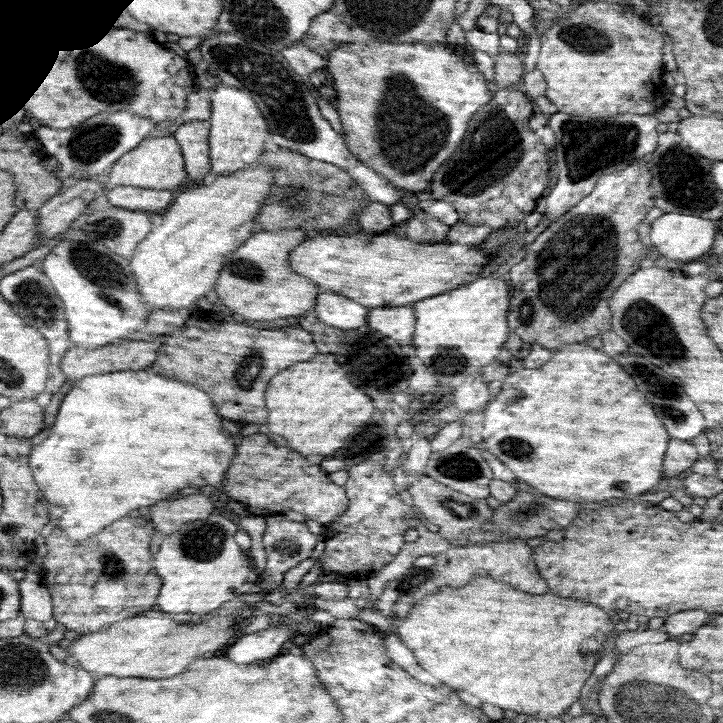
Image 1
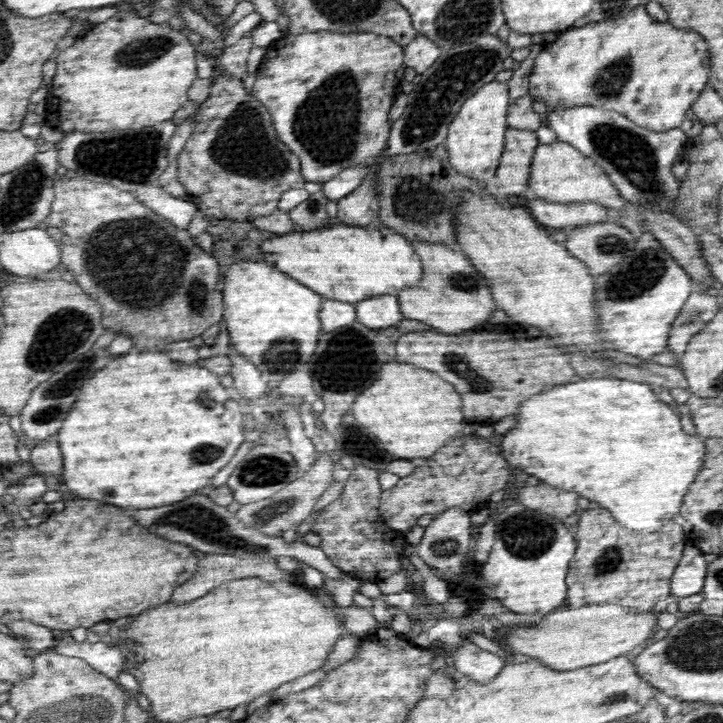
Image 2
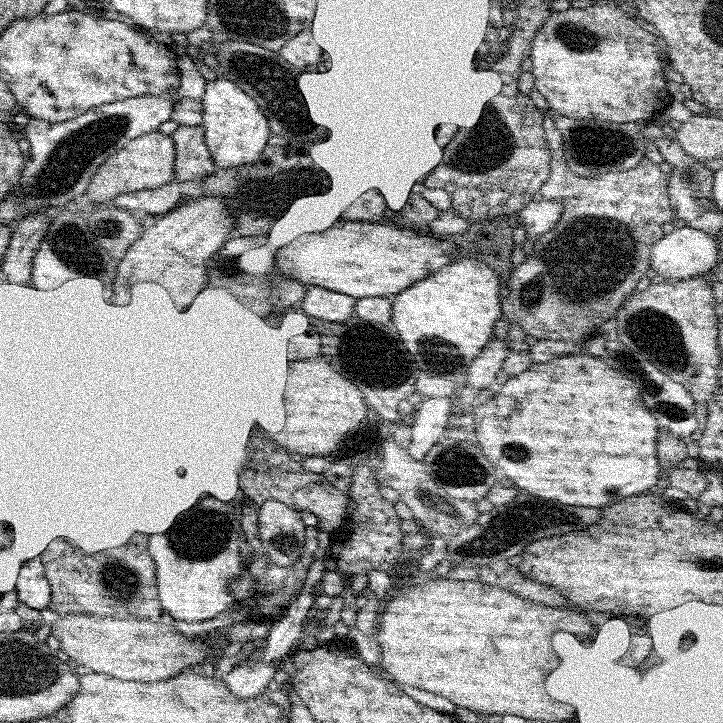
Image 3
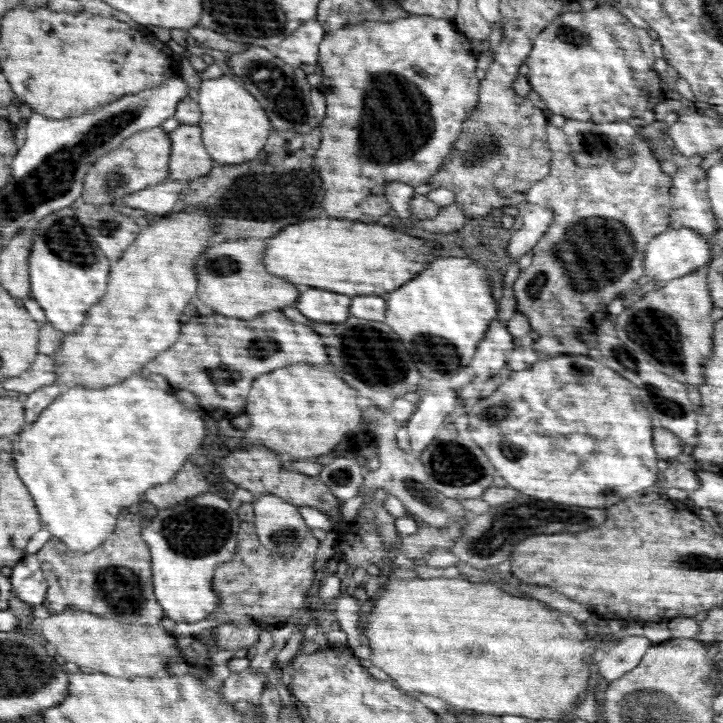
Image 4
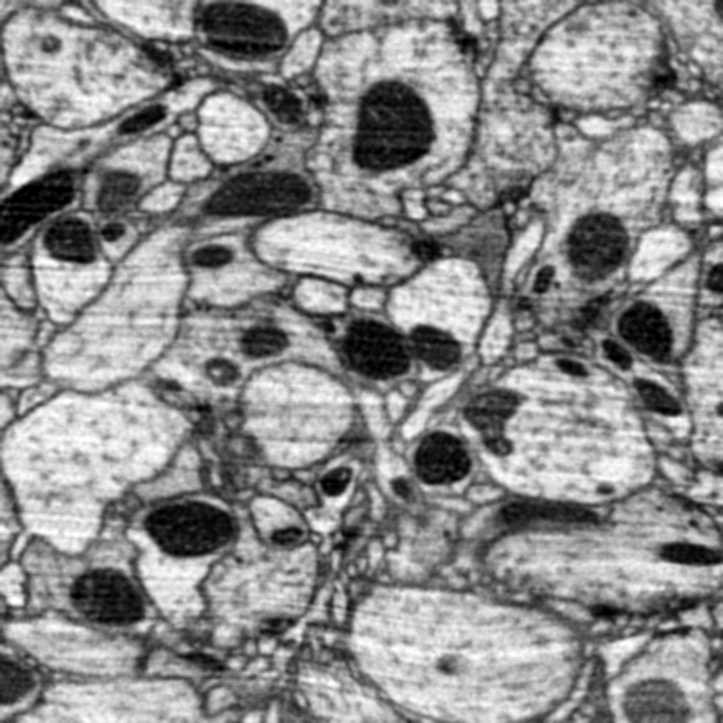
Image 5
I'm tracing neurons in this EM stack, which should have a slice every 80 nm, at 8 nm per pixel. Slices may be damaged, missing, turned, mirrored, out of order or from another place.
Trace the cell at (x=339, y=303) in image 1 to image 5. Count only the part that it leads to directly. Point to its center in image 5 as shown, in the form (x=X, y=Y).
(x=313, y=295)

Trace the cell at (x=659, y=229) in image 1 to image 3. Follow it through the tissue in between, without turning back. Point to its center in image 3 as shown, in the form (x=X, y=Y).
(x=686, y=253)

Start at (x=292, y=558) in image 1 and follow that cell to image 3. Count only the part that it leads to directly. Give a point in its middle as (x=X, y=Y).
(x=282, y=530)

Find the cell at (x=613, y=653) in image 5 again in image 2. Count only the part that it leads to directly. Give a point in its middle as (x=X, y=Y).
(x=100, y=657)

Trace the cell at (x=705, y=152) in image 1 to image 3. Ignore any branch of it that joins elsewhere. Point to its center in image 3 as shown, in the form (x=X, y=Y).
(x=703, y=137)

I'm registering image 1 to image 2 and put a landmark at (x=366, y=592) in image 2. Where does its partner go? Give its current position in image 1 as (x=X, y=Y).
(x=362, y=585)

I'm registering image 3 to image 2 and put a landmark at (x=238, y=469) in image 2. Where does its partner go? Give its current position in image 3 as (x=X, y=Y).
(x=486, y=468)

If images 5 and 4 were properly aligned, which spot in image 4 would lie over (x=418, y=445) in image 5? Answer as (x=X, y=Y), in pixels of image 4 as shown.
(x=426, y=448)

